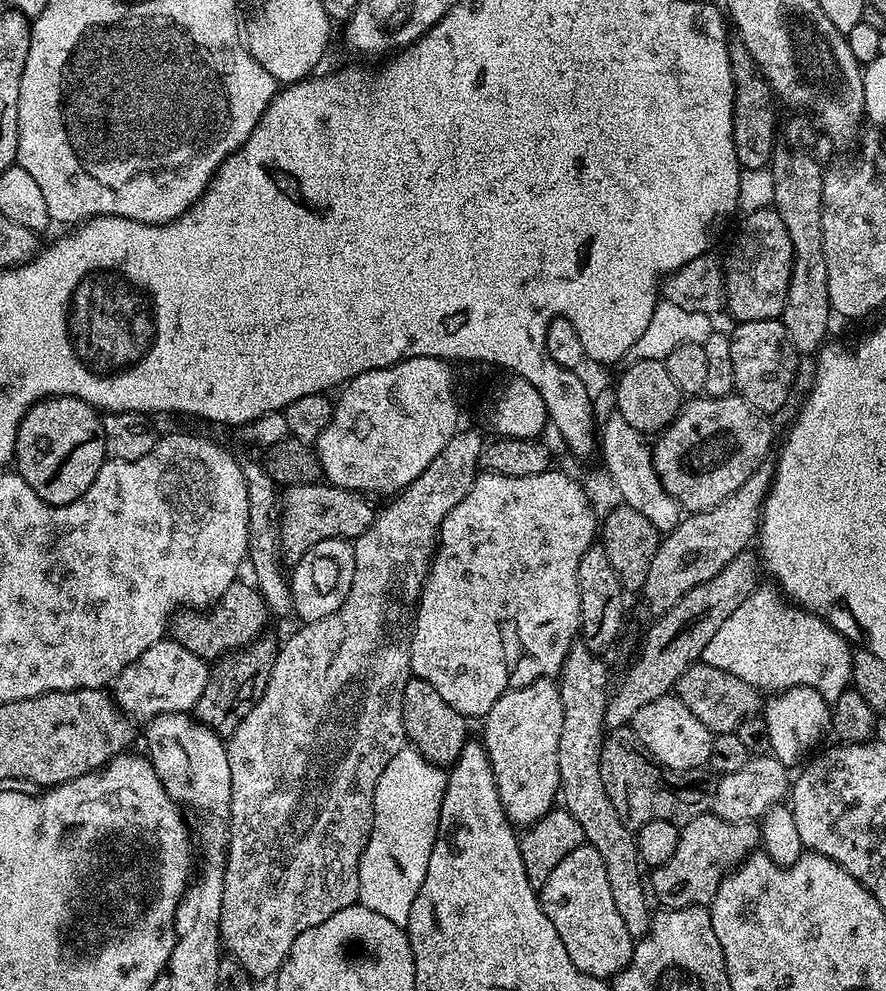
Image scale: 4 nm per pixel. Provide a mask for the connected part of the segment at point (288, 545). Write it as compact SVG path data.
M327 482L315 484L293 484L285 487L282 492L282 503L278 508L278 548L283 559L290 562L289 565L299 564L309 550L318 546L323 540L355 541L371 526L374 519L373 501L367 495L358 492L347 492L345 488L335 488Z

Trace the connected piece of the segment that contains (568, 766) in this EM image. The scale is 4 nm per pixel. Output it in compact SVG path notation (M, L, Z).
M576 642L566 654L564 664L558 673L560 697L562 698L562 718L564 719L562 734L558 738L559 795L562 797L563 807L574 818L574 822L578 822L578 826L582 826L585 841L591 848L598 850L598 854L602 854L602 866L606 866L606 879L610 881L610 895L614 898L614 906L617 908L618 914L622 914L622 922L626 922L626 930L633 938L643 938L647 936L650 927L649 893L646 888L646 893L644 893L644 888L640 885L642 865L636 849L636 838L633 829L625 824L624 819L614 810L614 806L606 794L606 788L602 786L600 774L600 746L606 732L604 727L604 705L606 703L604 686L608 682L608 668L600 660L603 659L597 653L591 652L583 642Z

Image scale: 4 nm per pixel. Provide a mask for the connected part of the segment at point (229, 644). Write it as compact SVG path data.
M237 578L233 584L226 586L218 603L207 613L208 617L204 617L204 614L188 612L184 618L173 619L170 624L171 639L186 645L205 662L215 661L218 654L227 653L229 650L247 648L257 639L255 636L263 630L264 616L266 617L260 589L251 583L248 584L243 584L243 579Z

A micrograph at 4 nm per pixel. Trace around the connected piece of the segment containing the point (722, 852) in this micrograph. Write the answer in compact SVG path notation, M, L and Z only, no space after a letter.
M697 814L680 828L678 846L670 854L670 862L651 869L652 888L660 896L673 896L680 902L683 896L692 896L691 903L696 906L708 906L712 903L712 893L725 875L724 864L731 865L739 861L749 850L761 843L761 833L755 823L732 824L718 818L715 814Z

